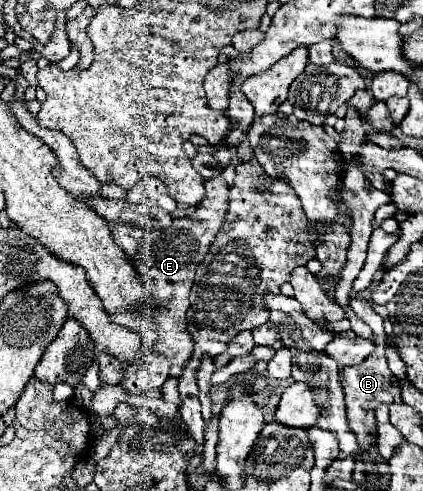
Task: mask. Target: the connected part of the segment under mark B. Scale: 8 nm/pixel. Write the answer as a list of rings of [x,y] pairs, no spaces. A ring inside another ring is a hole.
[[[351,296],[349,300],[351,310],[365,322],[371,326],[373,330],[373,338],[375,338],[375,352],[371,356],[367,356],[363,362],[355,364],[355,366],[345,366],[341,370],[341,384],[343,384],[343,392],[345,392],[345,406],[347,406],[347,418],[349,418],[349,426],[357,436],[357,442],[361,446],[361,450],[367,450],[367,446],[371,442],[375,442],[375,410],[381,402],[401,402],[401,392],[399,392],[399,382],[393,376],[393,372],[387,366],[387,358],[385,358],[385,328],[383,328],[383,318],[379,314],[373,312],[371,304],[361,298],[361,296]]]

